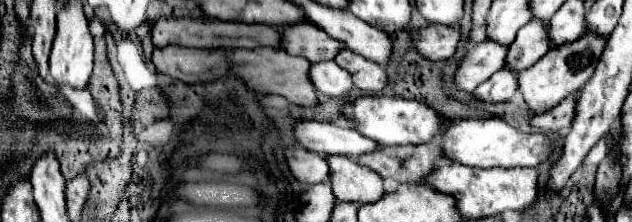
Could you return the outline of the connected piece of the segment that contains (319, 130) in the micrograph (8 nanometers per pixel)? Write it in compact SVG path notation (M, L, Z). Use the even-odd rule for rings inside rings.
M304 120L294 124L296 142L320 156L342 155L348 158L358 158L360 154L372 152L378 144L370 142L352 128L340 128L330 122L314 122Z

